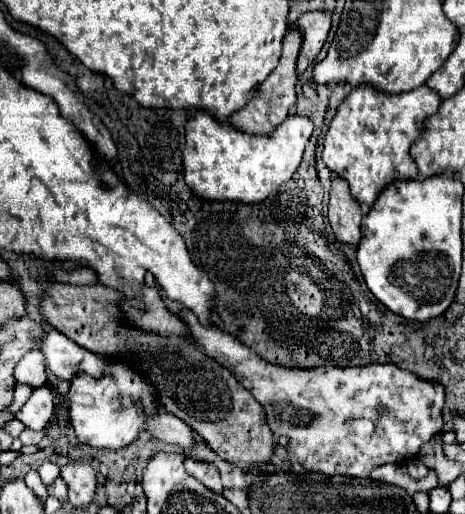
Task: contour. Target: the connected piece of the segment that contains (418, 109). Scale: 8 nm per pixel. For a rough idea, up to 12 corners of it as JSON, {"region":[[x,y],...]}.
{"region":[[355,86],[325,134],[325,166],[371,206],[417,178],[409,148],[441,96]]}

